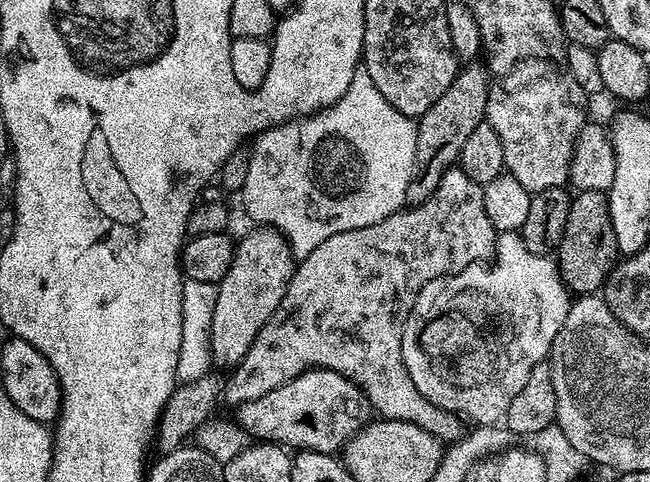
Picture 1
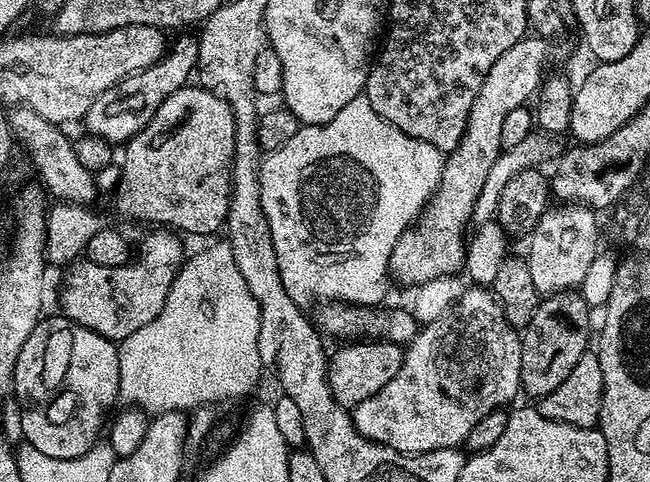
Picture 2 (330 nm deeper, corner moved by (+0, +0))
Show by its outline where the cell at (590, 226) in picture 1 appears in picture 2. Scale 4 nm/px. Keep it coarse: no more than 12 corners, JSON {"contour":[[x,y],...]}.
{"contour":[[579,291],[541,299],[524,325],[523,395],[558,390],[589,351]]}

